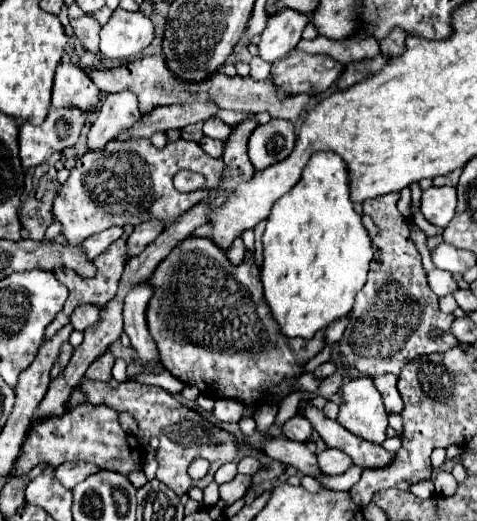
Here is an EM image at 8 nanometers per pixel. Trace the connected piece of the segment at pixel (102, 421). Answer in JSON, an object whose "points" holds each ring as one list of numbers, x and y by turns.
{"points":[[90,402,70,408,64,416,38,420,30,426,28,436,22,446,22,454,16,460,16,474,32,470,36,464,50,464,60,466,62,462,92,462,104,470,114,470,120,474,128,474,132,470,142,468,142,450,134,436,126,434,118,424,118,412,106,406,94,406]]}

